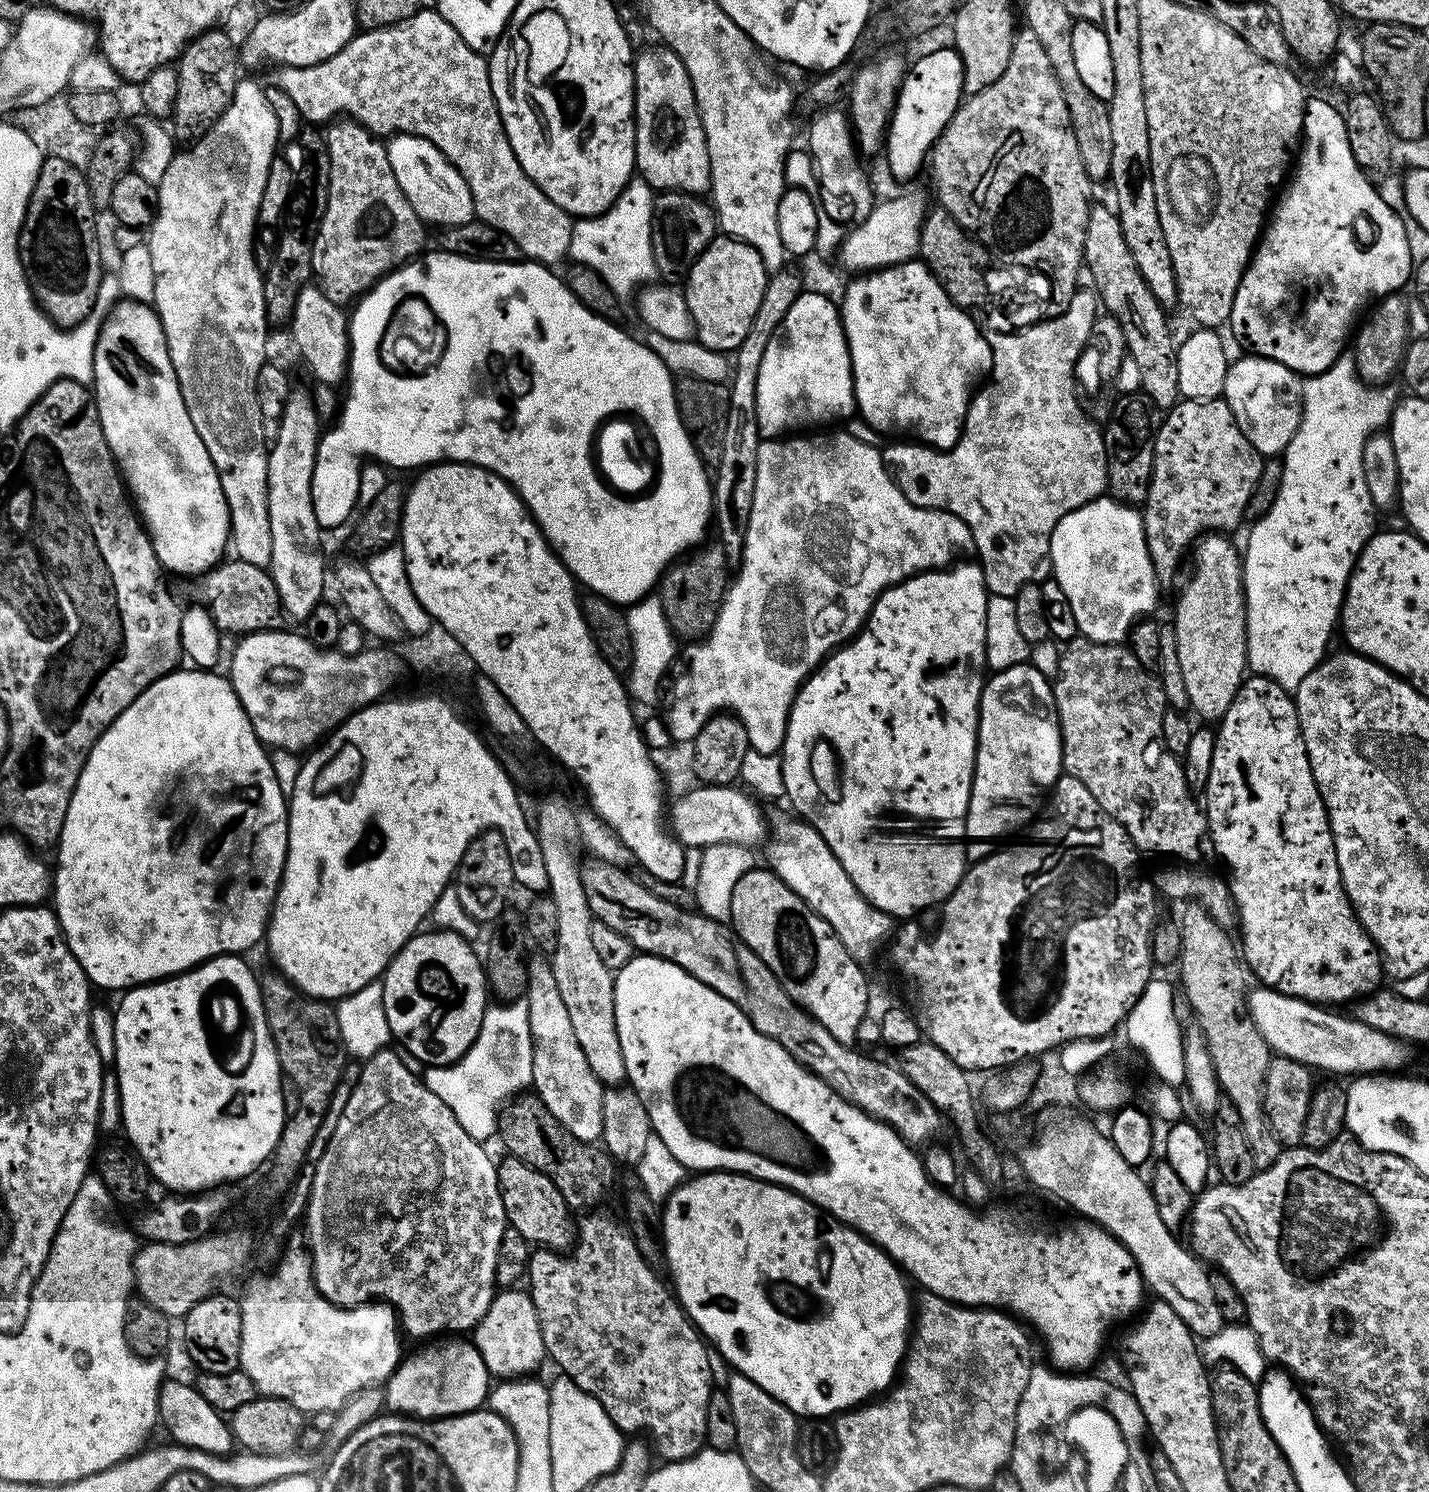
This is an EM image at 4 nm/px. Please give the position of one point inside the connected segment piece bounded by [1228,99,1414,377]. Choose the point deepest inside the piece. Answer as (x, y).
(1332, 242)

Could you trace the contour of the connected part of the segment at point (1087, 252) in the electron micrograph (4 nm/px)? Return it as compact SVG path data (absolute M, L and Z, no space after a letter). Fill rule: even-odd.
M1100 204L1093 205L1090 215L1088 215L1088 224L1087 224L1087 236L1086 242L1084 243L1084 258L1085 258L1085 265L1092 270L1093 274L1099 278L1100 280L1100 288L1098 287L1100 298L1104 307L1104 304L1107 308L1105 308L1111 315L1114 315L1118 318L1121 318L1121 326L1122 331L1125 334L1125 342L1126 342L1126 349L1128 356L1134 360L1136 360L1136 364L1138 364L1139 372L1140 372L1140 382L1141 382L1141 389L1150 396L1148 397L1151 401L1154 401L1157 405L1164 404L1163 407L1169 408L1173 406L1177 400L1180 398L1180 393L1178 393L1178 384L1180 388L1180 383L1182 380L1182 370L1179 366L1179 363L1176 361L1177 359L1177 345L1176 339L1174 340L1171 332L1170 326L1168 324L1168 320L1165 316L1167 314L1165 309L1157 298L1154 296L1151 288L1145 282L1145 278L1141 276L1141 272L1137 268L1137 262L1134 260L1134 256L1132 256L1132 252L1130 252L1130 248L1128 248L1128 244L1126 244L1124 240L1124 236L1121 230L1121 222L1117 216L1117 213L1109 206L1100 206Z

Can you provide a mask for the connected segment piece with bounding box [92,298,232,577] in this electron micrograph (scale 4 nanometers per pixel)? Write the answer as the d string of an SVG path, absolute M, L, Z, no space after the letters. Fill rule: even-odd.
M121 298L113 304L96 339L92 380L94 381L94 385L96 384L96 388L94 387L94 399L96 408L100 412L100 425L104 431L108 448L112 451L115 463L118 465L119 471L126 481L127 491L134 497L134 504L138 509L138 515L144 527L148 529L149 536L152 537L152 545L156 551L157 558L160 559L161 565L167 571L169 568L170 571L181 572L184 576L198 575L197 577L199 577L201 574L207 573L213 566L221 563L224 556L222 555L224 547L226 549L229 547L232 515L228 513L228 499L224 497L224 491L220 485L220 472L214 466L214 462L210 458L210 454L206 450L206 446L202 442L198 430L194 428L194 422L190 422L190 414L186 408L186 402L182 398L180 383L176 377L174 366L170 362L168 343L164 337L164 327L160 325L160 318L151 303Z

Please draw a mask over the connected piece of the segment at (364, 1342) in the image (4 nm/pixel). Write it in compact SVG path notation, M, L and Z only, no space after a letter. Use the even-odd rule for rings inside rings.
M289 1247L271 1271L262 1276L261 1280L253 1282L252 1289L240 1300L242 1350L239 1366L239 1371L245 1372L250 1382L254 1382L261 1397L284 1399L303 1414L335 1414L357 1393L387 1381L399 1367L402 1361L401 1333L394 1323L393 1309L387 1303L369 1302L351 1308L332 1304L316 1288L313 1261L309 1253L307 1256L300 1248Z

